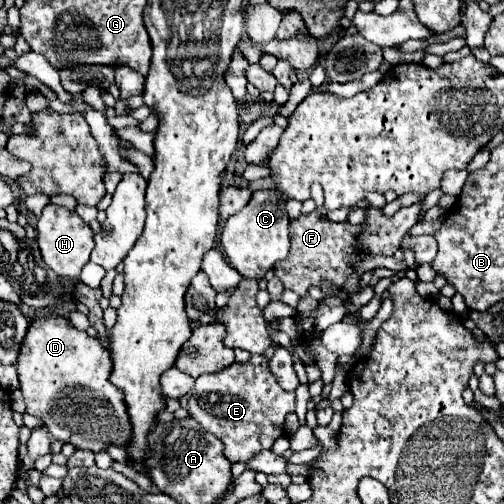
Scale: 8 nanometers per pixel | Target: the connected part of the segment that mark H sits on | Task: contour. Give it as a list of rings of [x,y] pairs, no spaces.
[[[48,204],[38,218],[36,230],[38,230],[36,242],[46,266],[52,268],[62,278],[78,278],[84,264],[90,260],[90,252],[94,248],[94,240],[92,240],[94,234],[90,226],[76,212],[70,212],[62,206]]]

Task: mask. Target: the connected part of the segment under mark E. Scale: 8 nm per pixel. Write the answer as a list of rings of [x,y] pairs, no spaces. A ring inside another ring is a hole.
[[[250,356],[248,362],[234,362],[216,374],[200,376],[192,394],[180,398],[180,404],[190,412],[196,422],[200,422],[208,432],[222,440],[224,456],[230,462],[246,462],[256,452],[272,448],[274,440],[284,434],[284,418],[288,412],[294,412],[294,396],[294,392],[286,392],[284,388],[280,388],[276,378],[270,374],[268,360],[264,356]]]

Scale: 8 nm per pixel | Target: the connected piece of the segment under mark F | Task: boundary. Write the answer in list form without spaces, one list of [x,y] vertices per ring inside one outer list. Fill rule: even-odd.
[[[320,212],[302,214],[298,220],[290,222],[290,254],[288,260],[282,260],[276,264],[274,274],[282,280],[284,288],[296,292],[298,296],[308,294],[308,288],[318,288],[324,280],[332,282],[334,286],[342,288],[344,280],[356,270],[358,274],[364,274],[366,270],[374,268],[398,268],[398,262],[394,258],[382,258],[382,256],[368,256],[368,254],[356,254],[356,234],[360,232],[360,226],[352,226],[348,222],[332,222]],[[348,260],[354,260],[354,268],[348,266]]]

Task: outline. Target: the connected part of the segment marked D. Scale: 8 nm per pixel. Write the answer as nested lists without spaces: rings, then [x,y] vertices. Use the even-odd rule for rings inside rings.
[[[50,314],[46,318],[34,318],[28,326],[28,336],[24,336],[24,344],[20,344],[20,360],[16,362],[16,370],[20,380],[20,392],[26,402],[26,412],[30,416],[40,418],[42,424],[52,434],[52,438],[70,442],[76,448],[90,452],[102,452],[108,448],[108,444],[124,448],[128,446],[132,438],[132,426],[128,422],[124,396],[108,380],[112,370],[112,360],[110,352],[102,346],[98,338],[92,338],[86,332],[76,330],[62,316]]]

